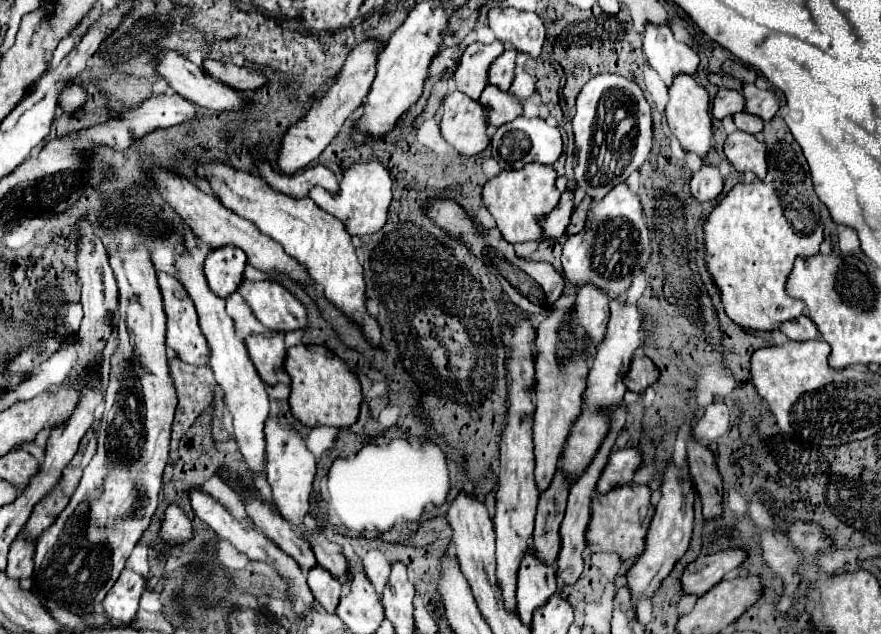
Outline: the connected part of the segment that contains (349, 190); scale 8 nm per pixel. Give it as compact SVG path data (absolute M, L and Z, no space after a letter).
M363 163L363 165L353 165L343 173L341 181L341 191L337 197L329 195L321 187L315 187L309 191L309 197L327 213L343 221L347 227L349 235L371 235L381 231L387 219L387 207L391 201L391 177L389 171L381 163Z

